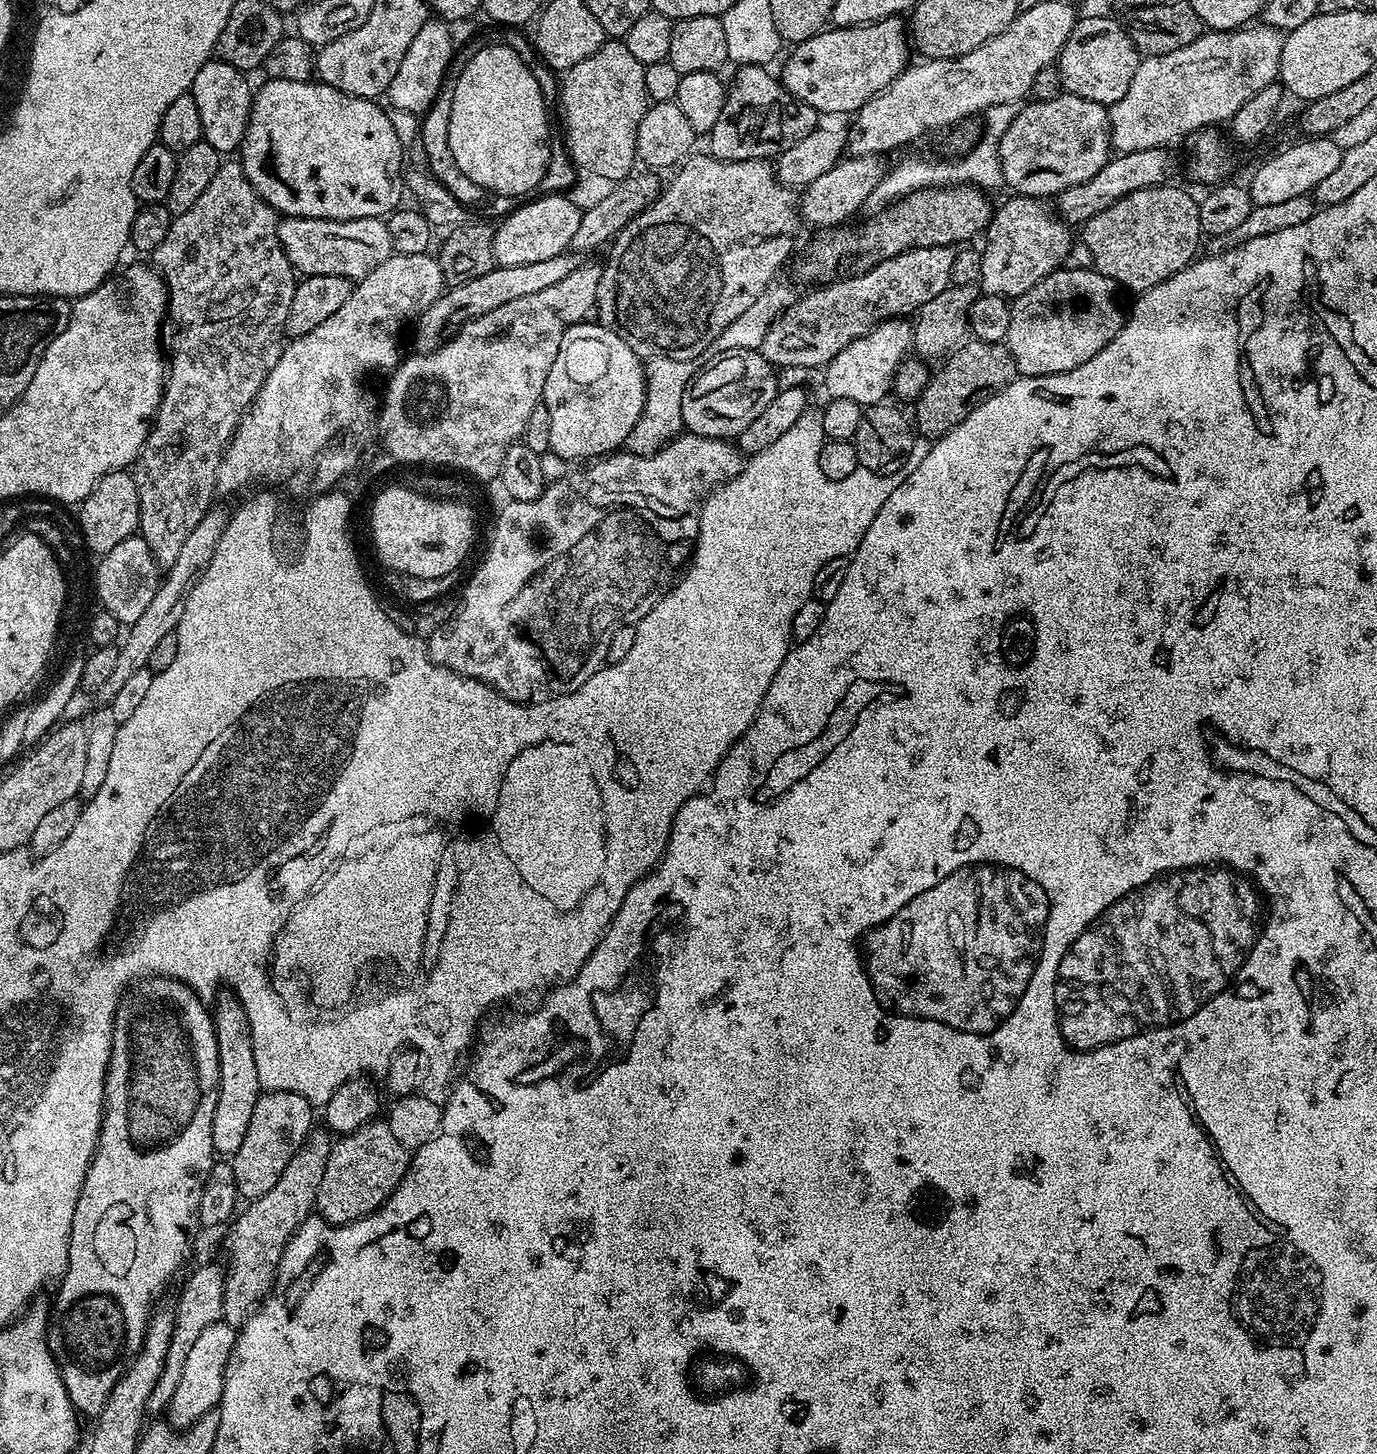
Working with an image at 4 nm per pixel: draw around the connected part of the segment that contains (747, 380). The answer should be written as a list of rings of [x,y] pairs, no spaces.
[[[737,346],[729,352],[721,352],[715,357],[713,364],[708,364],[699,369],[692,381],[686,386],[682,394],[682,402],[678,405],[678,420],[683,427],[693,436],[705,436],[706,438],[718,438],[719,440],[728,440],[729,438],[739,438],[742,430],[774,402],[777,387],[777,369],[768,363],[755,347]]]

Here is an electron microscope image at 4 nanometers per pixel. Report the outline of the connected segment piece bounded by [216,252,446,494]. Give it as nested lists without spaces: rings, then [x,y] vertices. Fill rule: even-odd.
[[[397,252],[388,256],[382,266],[355,281],[350,298],[346,298],[343,306],[335,314],[330,314],[326,322],[318,322],[314,330],[291,337],[233,432],[232,441],[224,449],[224,457],[216,471],[216,492],[236,492],[247,484],[251,485],[255,472],[264,472],[264,468],[281,454],[309,452],[324,444],[324,440],[328,440],[336,428],[344,428],[344,424],[374,424],[378,416],[378,396],[372,393],[370,385],[364,384],[368,371],[396,367],[401,355],[400,331],[407,324],[409,327],[410,322],[422,315],[426,306],[433,304],[445,290],[446,281],[435,255]]]

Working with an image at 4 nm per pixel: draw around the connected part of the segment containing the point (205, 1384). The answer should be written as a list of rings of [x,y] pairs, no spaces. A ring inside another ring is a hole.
[[[223,1319],[202,1330],[197,1341],[193,1343],[189,1356],[185,1361],[185,1369],[179,1378],[174,1398],[168,1407],[169,1421],[173,1427],[184,1429],[196,1421],[202,1414],[213,1411],[220,1403],[221,1392],[224,1389],[224,1372],[229,1362],[229,1356],[236,1341],[237,1327],[228,1324]]]

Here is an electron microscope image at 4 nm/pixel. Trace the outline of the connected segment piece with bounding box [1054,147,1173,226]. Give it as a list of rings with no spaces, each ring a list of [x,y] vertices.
[[[1167,147],[1151,148],[1150,150],[1134,150],[1116,154],[1109,159],[1098,174],[1089,181],[1080,182],[1076,186],[1062,190],[1054,197],[1054,211],[1065,224],[1082,226],[1094,214],[1102,214],[1106,206],[1114,206],[1118,198],[1126,198],[1126,194],[1134,194],[1134,190],[1158,188],[1167,184],[1172,177],[1172,156]]]

